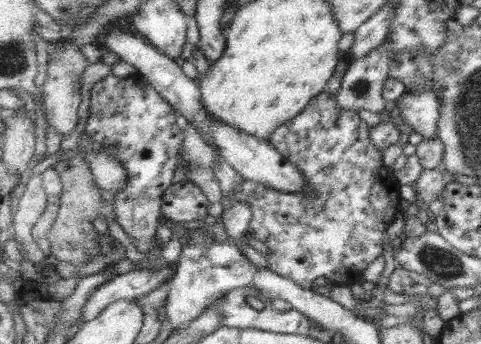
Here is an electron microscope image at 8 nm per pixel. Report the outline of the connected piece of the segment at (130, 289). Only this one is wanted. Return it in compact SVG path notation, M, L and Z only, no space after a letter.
M164 265L163 269L157 271L148 268L131 270L102 283L88 297L85 307L83 307L83 319L78 327L96 319L110 303L122 299L135 301L149 295L153 289L157 289L157 286L169 277L168 265Z

